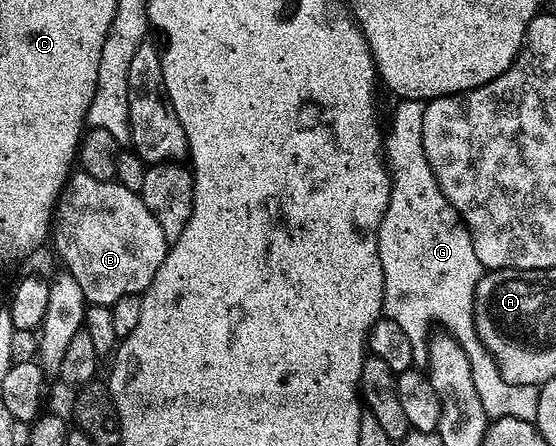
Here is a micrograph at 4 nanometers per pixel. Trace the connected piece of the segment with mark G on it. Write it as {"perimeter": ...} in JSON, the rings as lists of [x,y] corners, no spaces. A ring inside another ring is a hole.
{"perimeter":[[[405,101],[395,102],[396,110],[392,113],[392,126],[387,127],[382,137],[382,156],[391,178],[389,203],[384,212],[384,218],[378,231],[378,255],[382,259],[382,279],[384,280],[383,316],[390,318],[402,331],[406,331],[406,339],[410,339],[413,362],[420,363],[428,355],[428,338],[430,336],[430,321],[438,321],[447,332],[459,341],[470,359],[473,369],[474,387],[478,397],[482,399],[489,418],[513,417],[523,421],[535,422],[538,411],[537,386],[514,386],[506,383],[499,374],[496,361],[484,350],[484,344],[476,334],[476,324],[472,307],[474,291],[482,276],[482,267],[478,263],[478,255],[474,255],[474,243],[464,223],[460,212],[446,199],[444,192],[438,187],[438,179],[434,179],[434,171],[426,159],[426,151],[422,147],[422,115],[425,102]]]}

